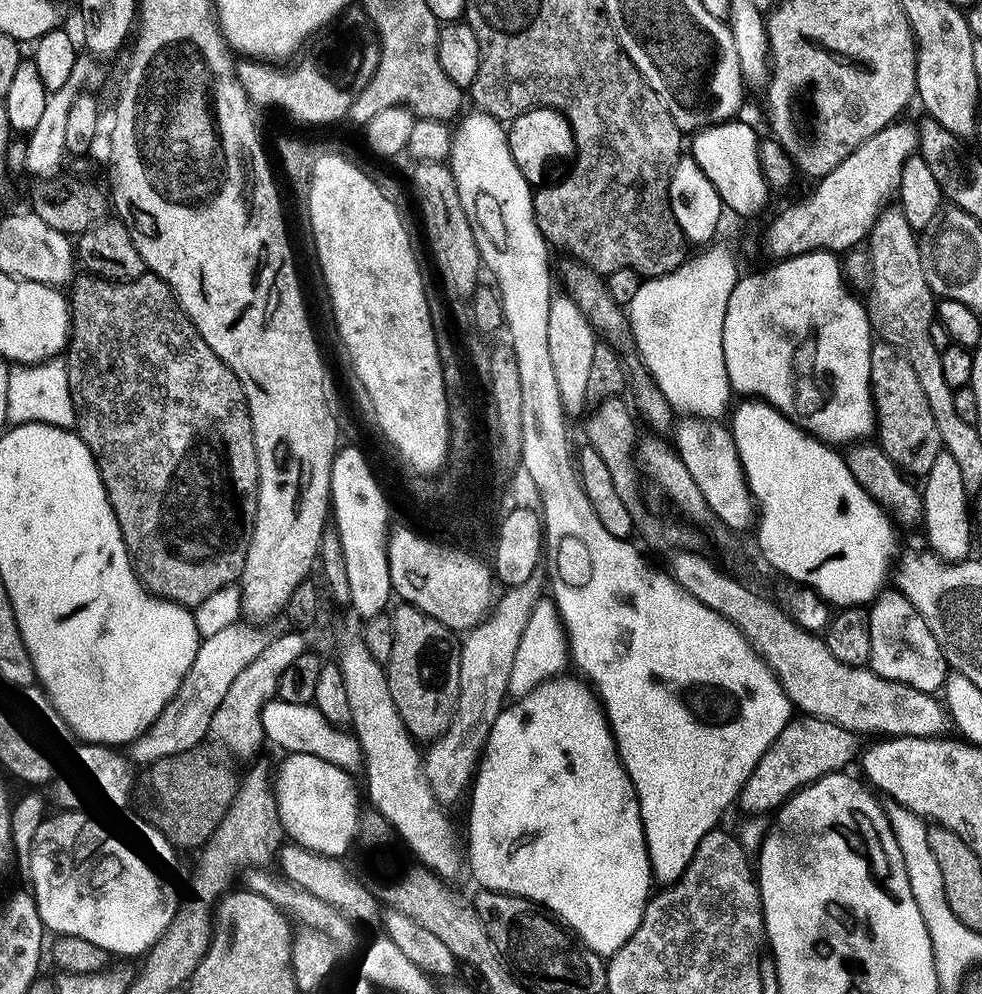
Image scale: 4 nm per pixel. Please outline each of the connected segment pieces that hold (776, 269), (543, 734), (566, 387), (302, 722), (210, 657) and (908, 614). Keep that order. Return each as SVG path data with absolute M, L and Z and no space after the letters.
M807 252L773 265L753 276L741 275L734 294L730 294L722 332L730 388L741 392L741 397L762 400L777 408L786 419L825 444L848 446L871 437L876 422L870 382L874 333L867 307L852 297L853 289L846 283L837 253Z
M564 674L559 678L544 681L530 694L513 699L512 705L509 703L504 706L498 714L470 785L472 805L468 808L466 864L468 868L472 867L472 876L480 883L481 889L490 892L505 892L533 900L534 903L571 928L587 948L594 950L599 956L607 958L628 941L634 934L634 930L638 930L644 908L653 891L654 877L652 863L648 861L648 847L644 841L644 823L640 813L640 803L636 797L632 780L628 777L624 763L620 760L620 752L616 749L616 740L612 737L608 717L605 716L595 691L583 679L577 678L575 675L572 675L573 677L568 675Z
M567 294L557 295L550 302L550 322L548 323L548 345L550 362L554 362L554 378L558 378L560 404L569 417L585 411L584 403L590 400L588 383L590 382L590 362L594 362L594 350L598 337L592 330L583 310Z
M273 698L264 707L262 715L264 717L264 739L269 745L277 744L278 747L285 748L284 752L288 754L297 752L314 755L347 770L361 767L361 748L356 737L351 731L336 727L327 721L314 703L295 704Z
M237 622L218 634L201 639L198 654L194 654L194 662L190 662L190 670L186 670L186 678L182 678L174 698L170 698L156 721L132 741L130 756L137 765L147 766L155 760L170 758L170 754L182 754L205 743L212 730L214 710L222 706L226 690L230 690L234 678L238 678L238 674L242 674L242 670L246 670L268 644L269 633L260 628L263 627L252 622Z
M885 590L876 597L867 614L871 669L884 679L914 686L914 690L939 693L950 669L938 642L934 642L934 634L930 634L930 626L926 626L915 606L901 592Z

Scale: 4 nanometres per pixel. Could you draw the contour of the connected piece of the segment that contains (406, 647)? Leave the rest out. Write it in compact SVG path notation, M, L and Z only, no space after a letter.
M399 603L398 608L391 613L391 618L393 622L393 642L392 642L392 654L389 656L389 660L385 663L385 672L387 678L387 684L389 685L390 694L392 696L392 700L394 700L394 704L401 716L401 720L403 720L403 724L405 728L411 736L415 739L426 740L425 742L435 740L443 734L450 726L450 722L453 718L453 714L455 712L455 706L457 705L457 700L459 698L459 658L460 658L460 650L458 647L458 640L455 636L455 633L452 632L451 629L442 626L440 622L438 622L434 618L430 618L429 615L426 615L424 612L418 610L412 604Z

